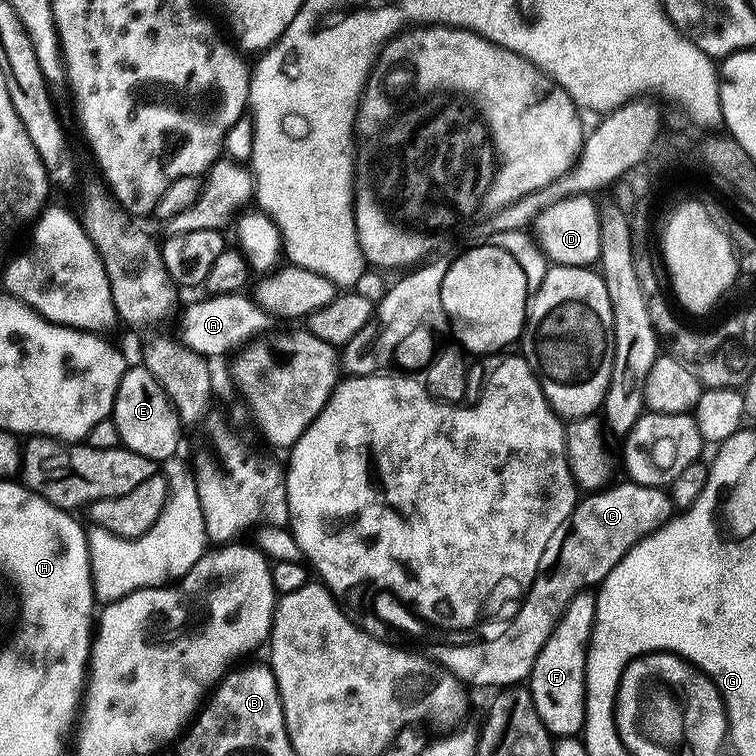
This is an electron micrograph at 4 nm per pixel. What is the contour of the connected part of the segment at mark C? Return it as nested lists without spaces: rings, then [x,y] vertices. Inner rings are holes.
[[[629,483],[628,488],[609,486],[593,491],[579,501],[572,512],[568,537],[559,541],[556,561],[552,569],[541,571],[527,588],[519,601],[520,609],[511,620],[520,628],[540,628],[540,632],[551,634],[554,626],[562,618],[566,606],[579,592],[604,583],[610,570],[635,544],[656,529],[667,524],[674,515],[672,497],[663,487],[647,488],[644,484]],[[572,528],[572,529],[571,529]],[[593,584],[593,585],[592,585]]]

